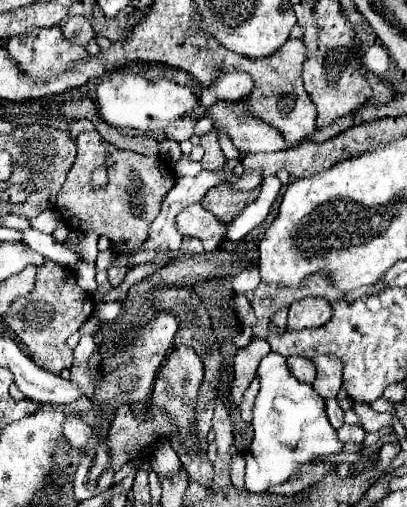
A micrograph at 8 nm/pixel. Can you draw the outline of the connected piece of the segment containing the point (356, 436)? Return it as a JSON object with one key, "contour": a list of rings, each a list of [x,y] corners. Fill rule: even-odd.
{"contour":[[[342,425],[340,429],[338,429],[338,439],[342,441],[342,443],[348,443],[348,441],[352,441],[352,443],[362,443],[366,436],[366,431],[360,427],[360,425]]]}

